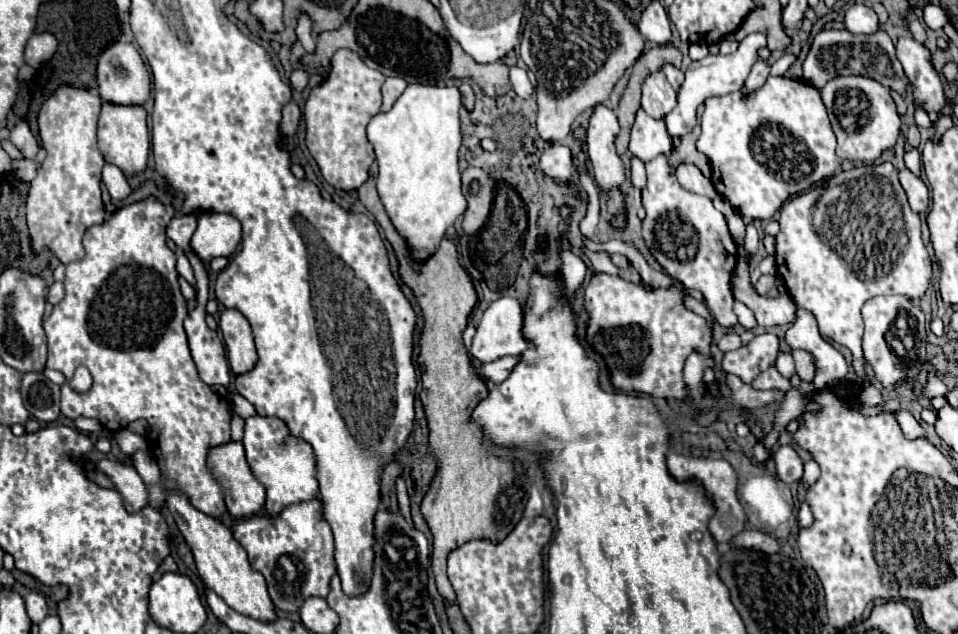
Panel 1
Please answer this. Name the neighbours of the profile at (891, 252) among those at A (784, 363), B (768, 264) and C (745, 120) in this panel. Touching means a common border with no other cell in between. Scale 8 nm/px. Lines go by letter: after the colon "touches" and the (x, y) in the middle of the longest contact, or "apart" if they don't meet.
A: apart
B: touches (776, 265)
C: touches (809, 188)

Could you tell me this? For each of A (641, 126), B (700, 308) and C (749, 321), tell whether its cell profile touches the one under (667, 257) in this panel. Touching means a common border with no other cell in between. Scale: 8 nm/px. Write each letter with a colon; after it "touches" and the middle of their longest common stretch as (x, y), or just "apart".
A: touches (656, 156)
B: touches (710, 312)
C: touches (734, 311)

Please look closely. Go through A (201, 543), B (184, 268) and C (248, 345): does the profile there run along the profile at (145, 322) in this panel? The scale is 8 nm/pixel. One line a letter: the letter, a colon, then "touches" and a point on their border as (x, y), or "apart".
A: touches (190, 503)
B: touches (176, 262)
C: apart

